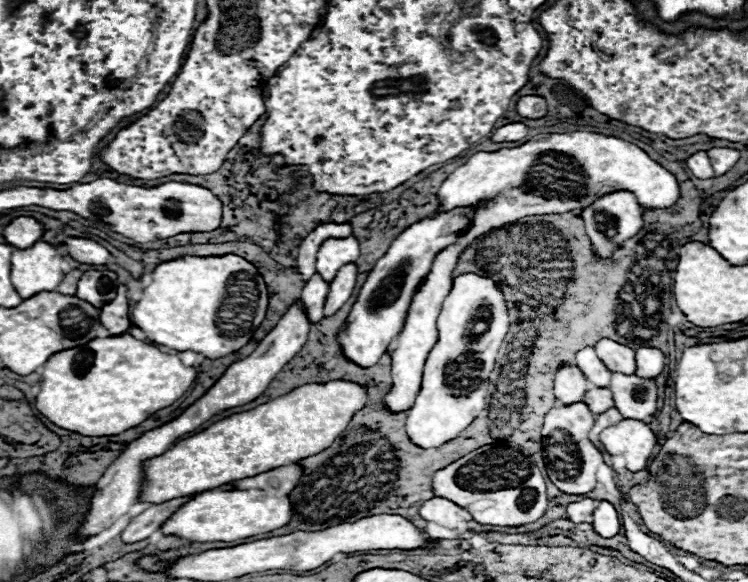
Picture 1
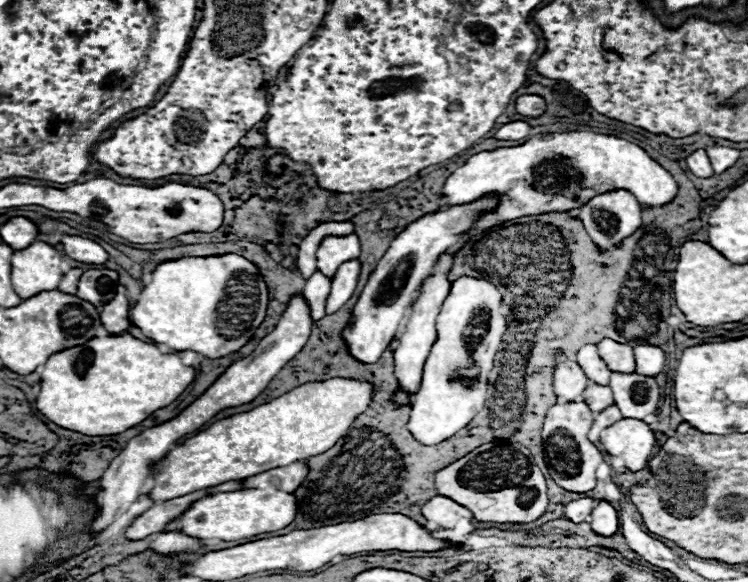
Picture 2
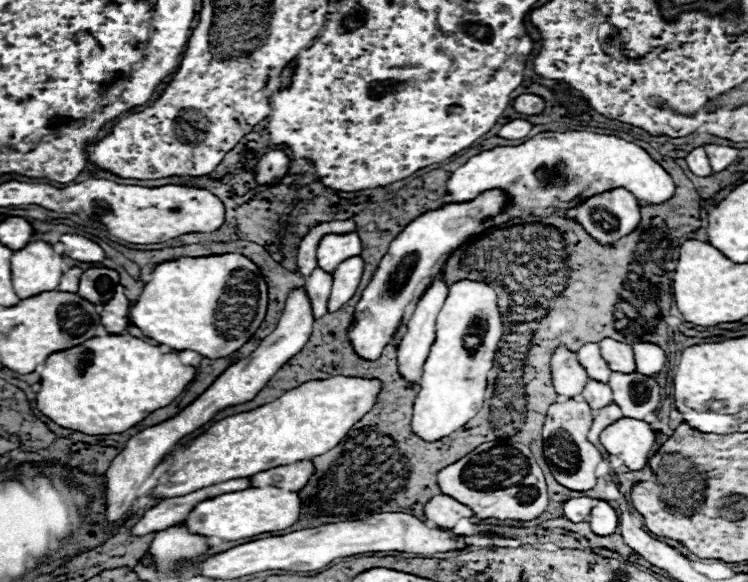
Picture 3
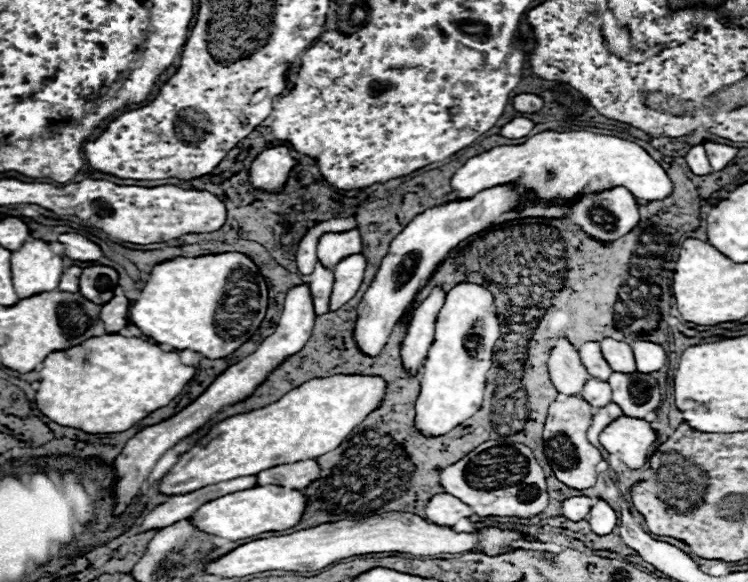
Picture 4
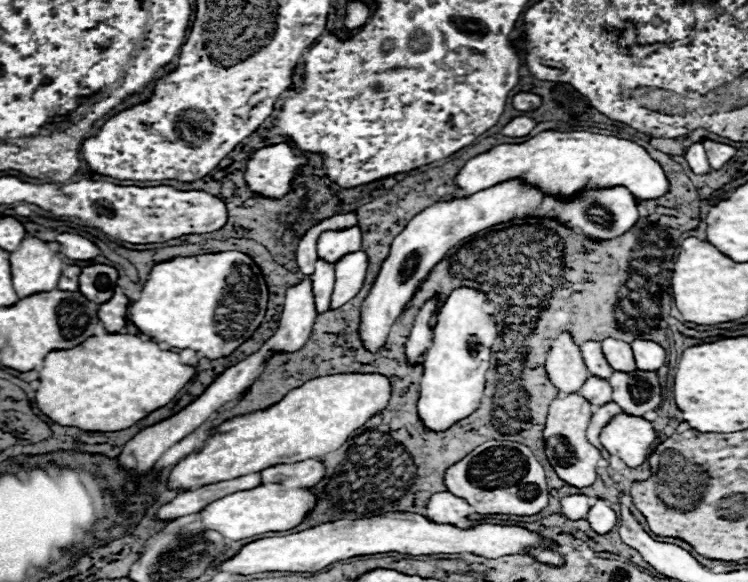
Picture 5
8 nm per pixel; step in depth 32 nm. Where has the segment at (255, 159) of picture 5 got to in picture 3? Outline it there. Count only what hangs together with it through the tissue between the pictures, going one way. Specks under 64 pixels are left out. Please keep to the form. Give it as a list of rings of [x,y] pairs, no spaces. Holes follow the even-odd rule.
[[[272,150],[264,154],[256,166],[256,180],[260,184],[272,184],[280,180],[288,170],[288,154],[284,150]]]

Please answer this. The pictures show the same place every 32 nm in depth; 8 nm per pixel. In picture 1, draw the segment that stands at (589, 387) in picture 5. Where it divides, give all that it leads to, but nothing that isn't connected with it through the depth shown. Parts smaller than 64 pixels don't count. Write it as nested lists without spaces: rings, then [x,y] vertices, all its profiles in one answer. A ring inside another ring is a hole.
[[[590,388],[586,394],[584,394],[584,404],[588,404],[590,412],[592,414],[602,414],[606,412],[608,408],[614,406],[614,400],[612,400],[612,392],[608,388]]]

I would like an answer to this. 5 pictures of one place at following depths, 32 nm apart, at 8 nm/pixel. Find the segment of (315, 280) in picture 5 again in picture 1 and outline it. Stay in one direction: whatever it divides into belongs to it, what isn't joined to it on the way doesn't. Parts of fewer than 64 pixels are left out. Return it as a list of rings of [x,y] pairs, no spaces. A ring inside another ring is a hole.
[[[318,274],[312,276],[312,280],[306,282],[300,294],[300,304],[304,304],[304,310],[308,312],[308,320],[318,322],[324,318],[324,298],[328,294],[330,284],[326,284]]]

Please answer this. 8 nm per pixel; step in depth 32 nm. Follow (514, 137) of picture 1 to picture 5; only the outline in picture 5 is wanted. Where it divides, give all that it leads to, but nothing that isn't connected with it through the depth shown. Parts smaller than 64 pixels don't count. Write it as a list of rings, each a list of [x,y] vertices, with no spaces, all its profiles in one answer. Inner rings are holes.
[[[518,116],[514,118],[512,122],[508,122],[504,128],[502,128],[502,134],[508,136],[508,138],[522,138],[526,134],[530,134],[530,130],[536,126],[536,122],[532,118],[526,118],[526,116]]]

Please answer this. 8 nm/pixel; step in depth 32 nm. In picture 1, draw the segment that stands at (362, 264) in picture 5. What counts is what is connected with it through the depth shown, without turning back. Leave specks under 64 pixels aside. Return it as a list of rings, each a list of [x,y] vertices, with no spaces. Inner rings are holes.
[[[350,262],[346,266],[340,268],[340,272],[336,274],[334,282],[330,284],[326,302],[324,302],[324,316],[332,316],[334,312],[338,312],[342,308],[342,304],[352,296],[354,286],[356,286],[356,264]]]

